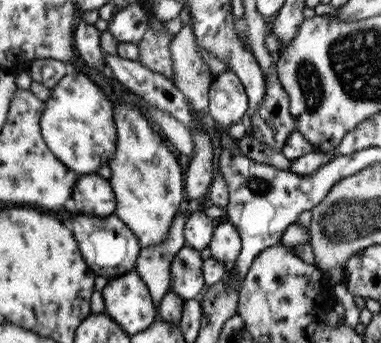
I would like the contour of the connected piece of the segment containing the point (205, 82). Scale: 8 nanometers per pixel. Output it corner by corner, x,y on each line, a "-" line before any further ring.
191,21
181,28
169,42
171,55
172,83
183,95
190,112
208,112
208,88
213,80
207,66
199,58
191,31

